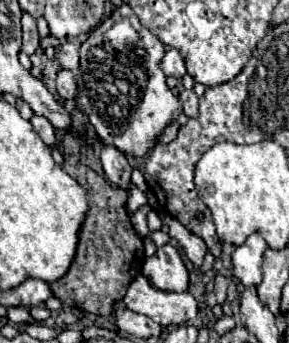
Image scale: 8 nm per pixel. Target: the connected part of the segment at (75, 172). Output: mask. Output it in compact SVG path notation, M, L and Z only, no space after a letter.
M64 136L62 168L76 182L86 182L84 190L88 194L88 212L78 234L78 250L74 262L66 272L66 276L50 284L50 288L54 296L68 306L76 306L92 314L110 314L112 304L124 298L128 284L144 264L144 244L142 238L132 228L132 222L124 208L128 194L122 188L112 186L106 178L98 176L94 170L82 166L78 162L78 154L80 154L80 142L76 138Z

